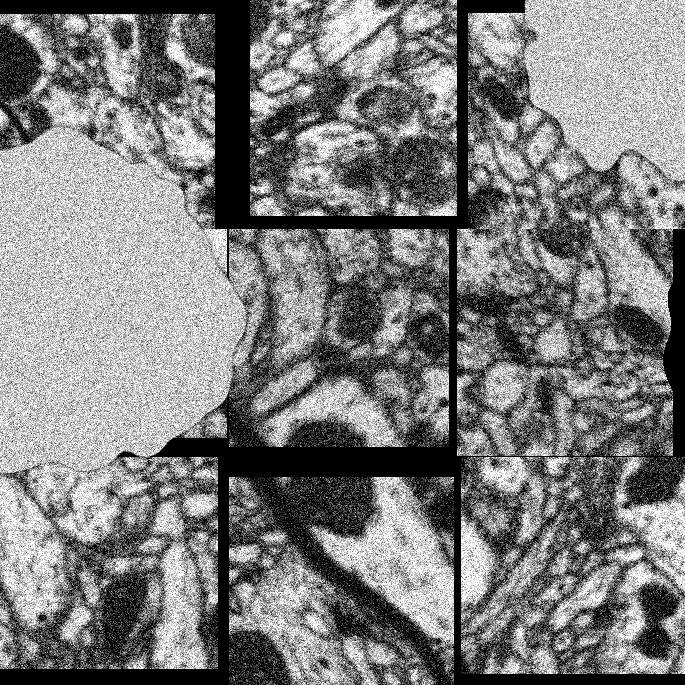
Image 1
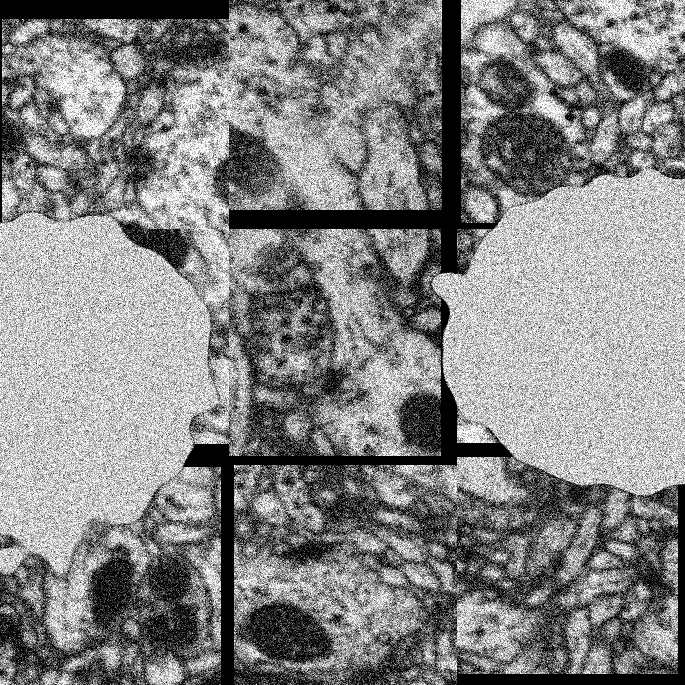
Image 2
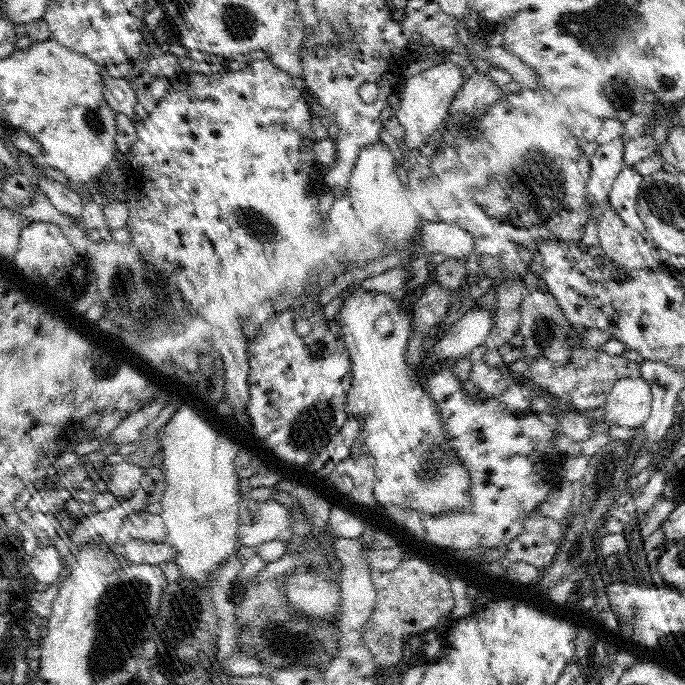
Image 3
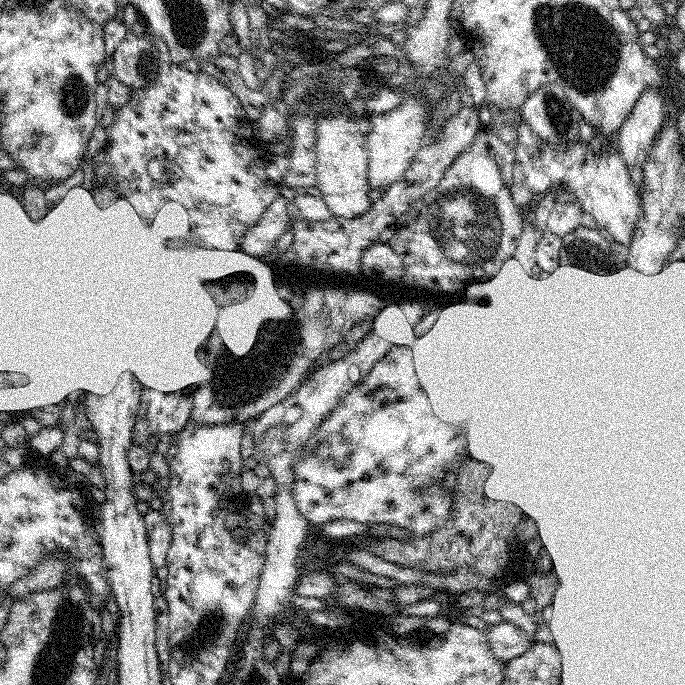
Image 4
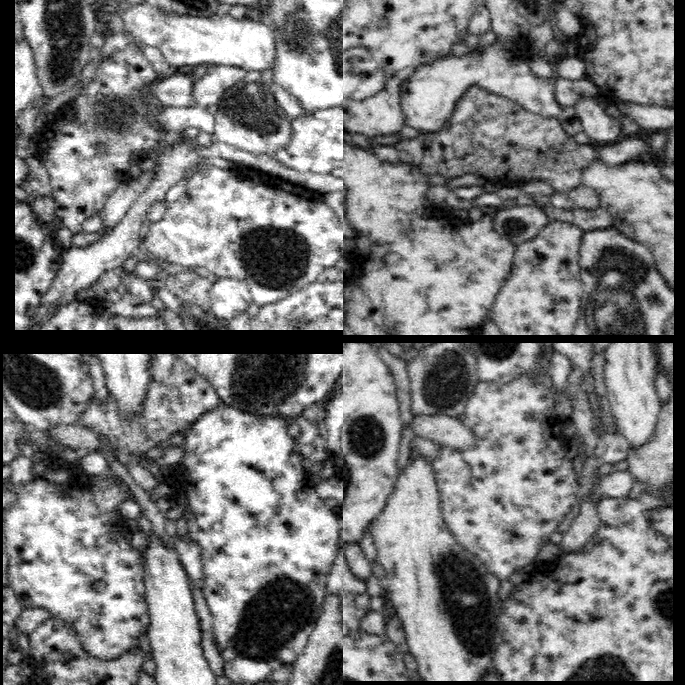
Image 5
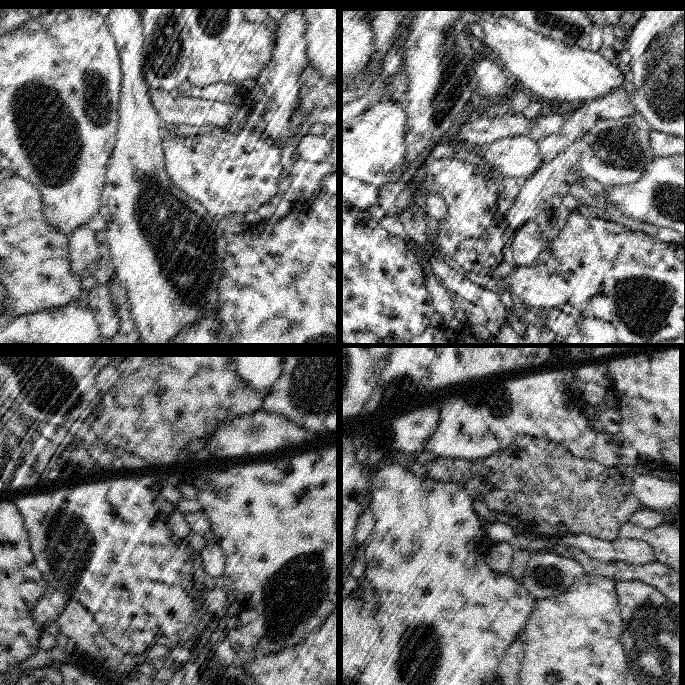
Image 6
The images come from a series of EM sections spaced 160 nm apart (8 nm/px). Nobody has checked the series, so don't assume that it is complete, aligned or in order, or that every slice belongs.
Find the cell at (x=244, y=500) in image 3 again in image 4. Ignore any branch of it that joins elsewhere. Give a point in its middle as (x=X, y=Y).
(x=158, y=534)

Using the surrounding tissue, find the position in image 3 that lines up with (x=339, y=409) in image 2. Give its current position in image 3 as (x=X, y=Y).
(x=344, y=467)

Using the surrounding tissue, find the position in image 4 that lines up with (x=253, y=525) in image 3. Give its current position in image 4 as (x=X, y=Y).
(x=163, y=527)

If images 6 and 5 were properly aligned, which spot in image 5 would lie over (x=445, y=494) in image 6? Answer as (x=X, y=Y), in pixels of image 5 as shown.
(x=402, y=168)

